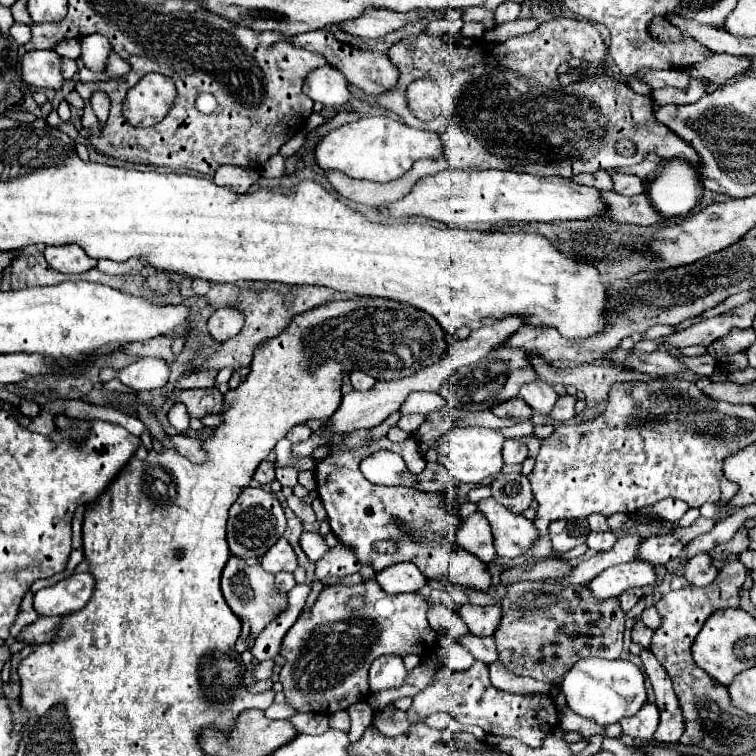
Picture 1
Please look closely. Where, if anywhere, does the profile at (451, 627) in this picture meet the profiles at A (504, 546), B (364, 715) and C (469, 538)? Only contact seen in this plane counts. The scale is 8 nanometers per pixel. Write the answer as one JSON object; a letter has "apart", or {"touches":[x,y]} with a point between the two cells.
{"A":"apart","B":"apart","C":"apart"}

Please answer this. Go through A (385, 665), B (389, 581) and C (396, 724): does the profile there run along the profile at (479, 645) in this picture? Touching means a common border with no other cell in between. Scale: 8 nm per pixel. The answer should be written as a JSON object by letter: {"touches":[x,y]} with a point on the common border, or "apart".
{"A":"apart","B":"apart","C":"apart"}

